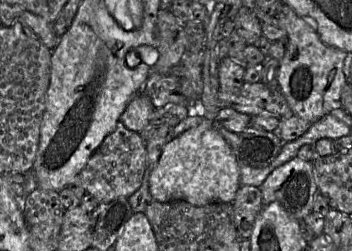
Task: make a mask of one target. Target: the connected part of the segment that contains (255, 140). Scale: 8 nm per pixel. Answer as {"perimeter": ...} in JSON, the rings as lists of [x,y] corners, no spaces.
{"perimeter":[[[249,125],[242,133],[237,133],[240,137],[239,159],[245,164],[254,168],[269,166],[281,151],[283,141],[276,132],[270,132],[255,128]]]}

